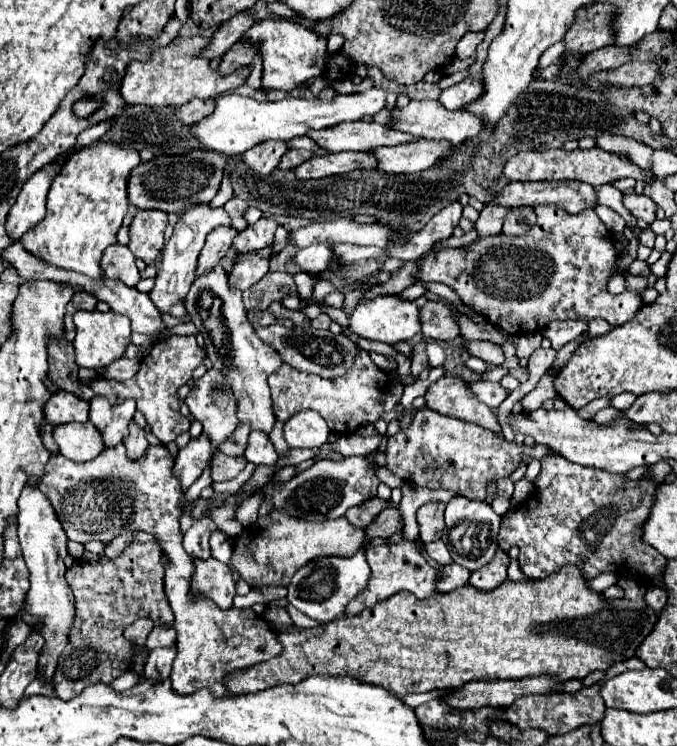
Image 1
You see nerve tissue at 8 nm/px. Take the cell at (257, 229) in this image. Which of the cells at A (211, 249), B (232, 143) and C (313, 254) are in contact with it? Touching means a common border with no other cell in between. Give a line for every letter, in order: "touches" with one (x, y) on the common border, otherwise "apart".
A: touches (234, 239)
B: apart
C: apart

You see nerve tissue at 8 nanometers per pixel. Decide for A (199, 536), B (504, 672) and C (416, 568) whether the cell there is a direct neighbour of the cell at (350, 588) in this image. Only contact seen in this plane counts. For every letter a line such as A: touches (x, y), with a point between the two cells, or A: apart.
A: apart
B: touches (333, 620)
C: touches (366, 583)

